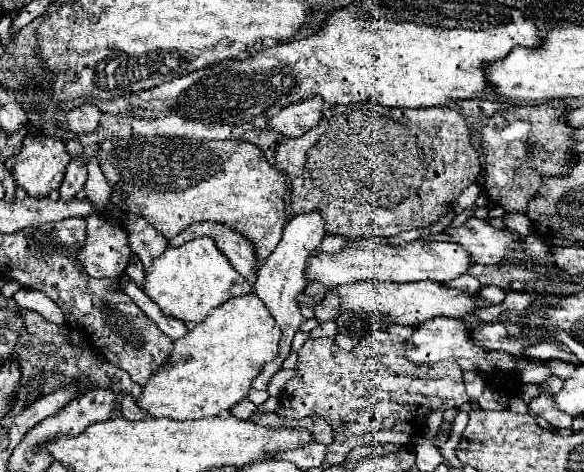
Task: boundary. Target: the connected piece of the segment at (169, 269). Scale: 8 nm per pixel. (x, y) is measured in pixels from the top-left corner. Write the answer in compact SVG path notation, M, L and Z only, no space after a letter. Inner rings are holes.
M202 236L194 238L178 248L166 248L162 256L158 256L152 266L146 270L144 294L158 304L164 316L174 316L182 322L200 322L208 316L208 312L234 296L242 296L252 292L252 286L244 276L240 276L226 256L218 252L214 240Z

